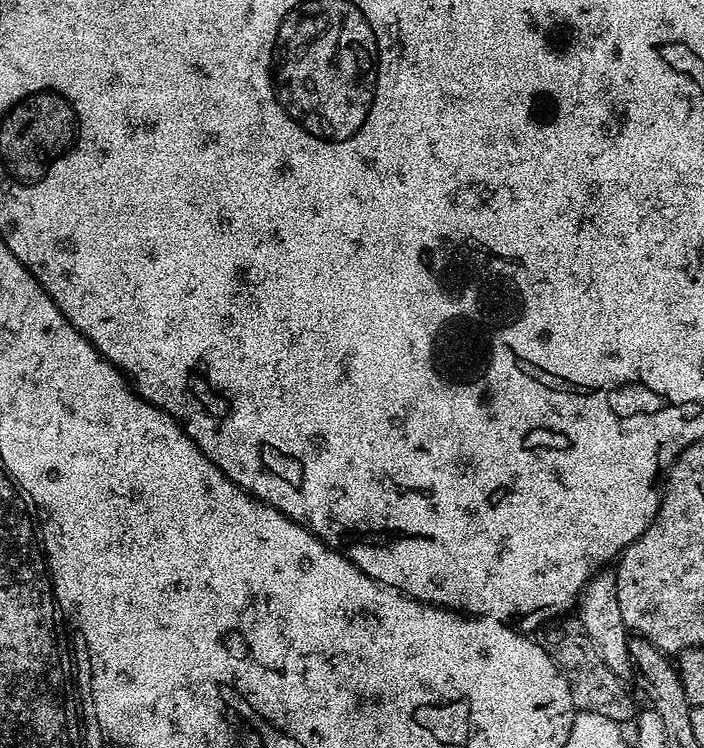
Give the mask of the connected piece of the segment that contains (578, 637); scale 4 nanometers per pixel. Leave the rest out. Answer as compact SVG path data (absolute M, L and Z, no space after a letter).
M556 624L553 628L546 629L542 637L545 650L570 686L572 707L577 712L602 714L617 722L625 722L624 720L628 719L631 721L637 715L638 707L636 708L635 702L632 701L631 694L624 689L625 681L616 676L614 670L606 666L606 662L602 662L602 658L596 653L596 647L592 644L592 639L583 628L572 624Z

